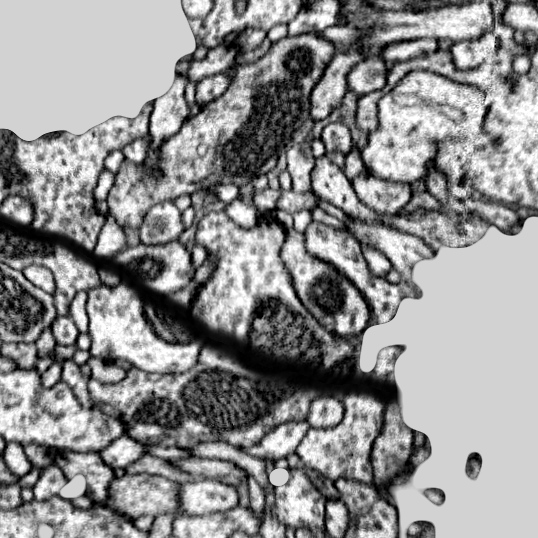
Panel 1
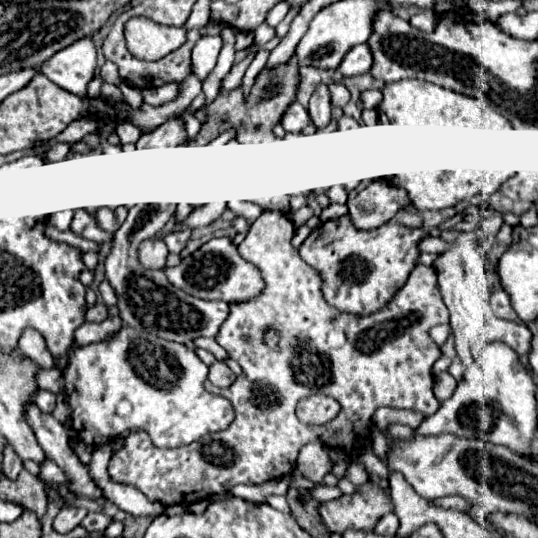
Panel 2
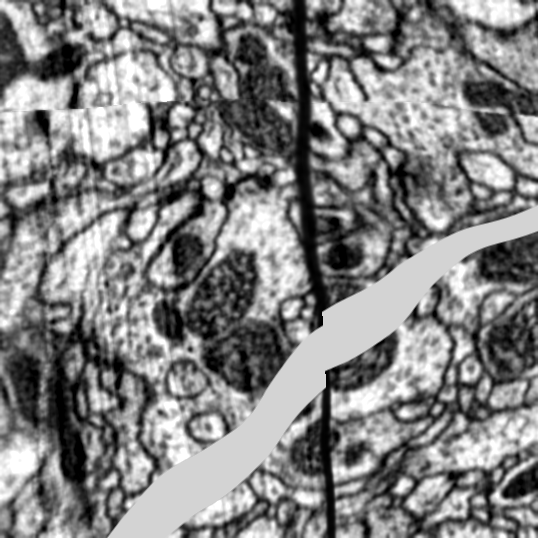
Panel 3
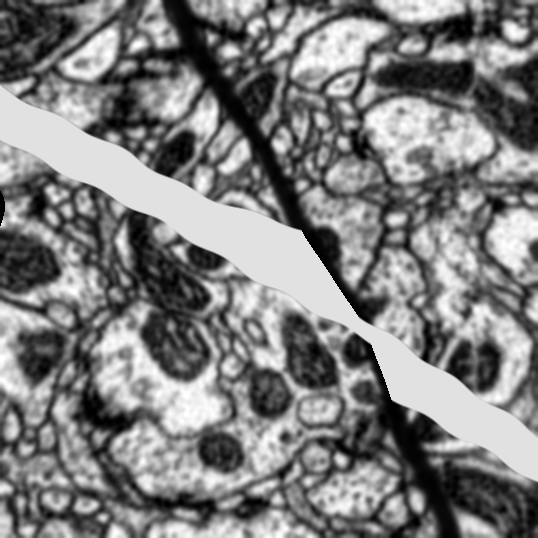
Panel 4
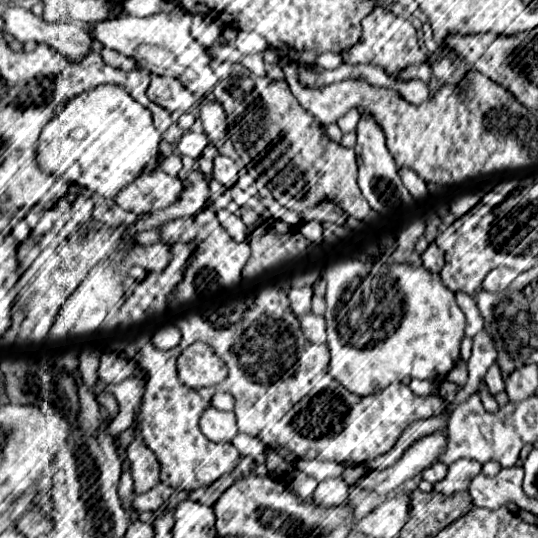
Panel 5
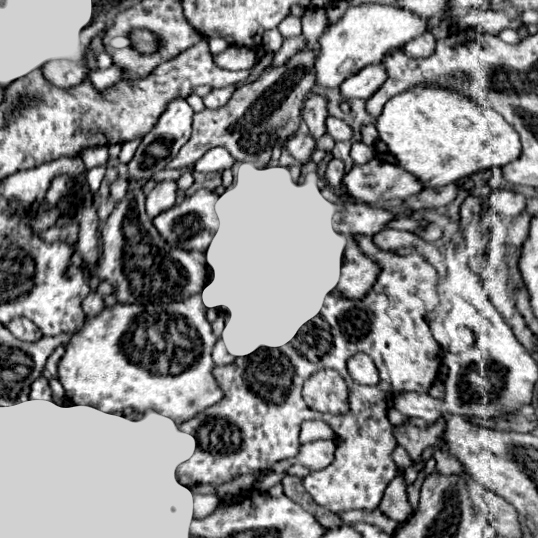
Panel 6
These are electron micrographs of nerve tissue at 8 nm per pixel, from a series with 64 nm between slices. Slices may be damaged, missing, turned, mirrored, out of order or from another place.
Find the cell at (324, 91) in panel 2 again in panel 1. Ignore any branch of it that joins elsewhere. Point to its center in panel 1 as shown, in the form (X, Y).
(327, 97)

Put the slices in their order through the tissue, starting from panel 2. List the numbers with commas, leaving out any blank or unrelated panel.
2, 4, 6, 5, 3, 1

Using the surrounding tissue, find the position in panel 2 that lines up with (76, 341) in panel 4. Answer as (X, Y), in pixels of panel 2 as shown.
(48, 368)

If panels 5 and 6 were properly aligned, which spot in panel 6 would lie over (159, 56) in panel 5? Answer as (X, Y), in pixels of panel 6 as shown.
(377, 42)

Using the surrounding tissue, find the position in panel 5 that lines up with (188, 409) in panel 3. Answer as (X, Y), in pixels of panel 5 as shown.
(199, 403)

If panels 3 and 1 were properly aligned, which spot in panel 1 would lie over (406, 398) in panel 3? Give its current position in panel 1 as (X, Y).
(121, 361)

